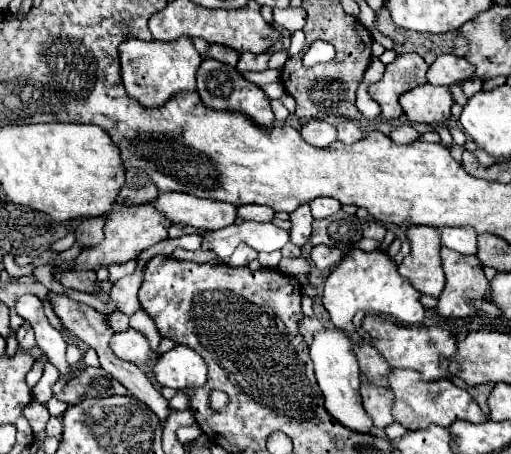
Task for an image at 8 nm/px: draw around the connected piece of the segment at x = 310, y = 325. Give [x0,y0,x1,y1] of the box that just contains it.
[300,317,323,345]

